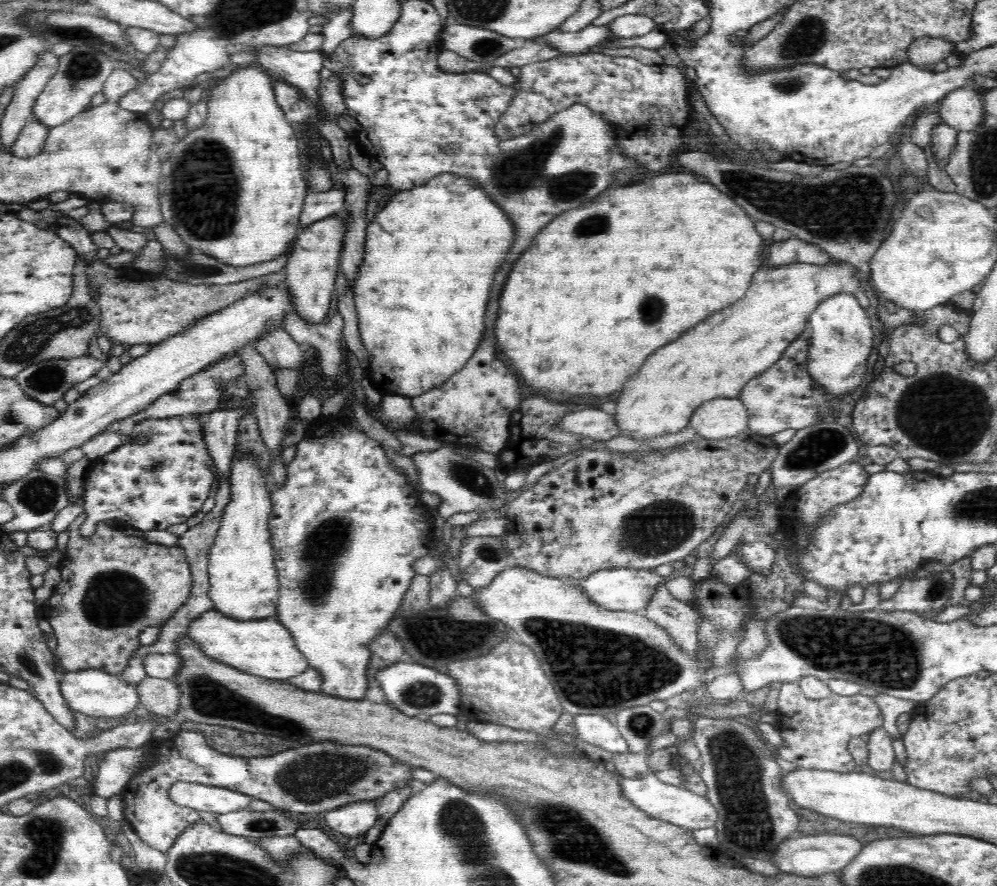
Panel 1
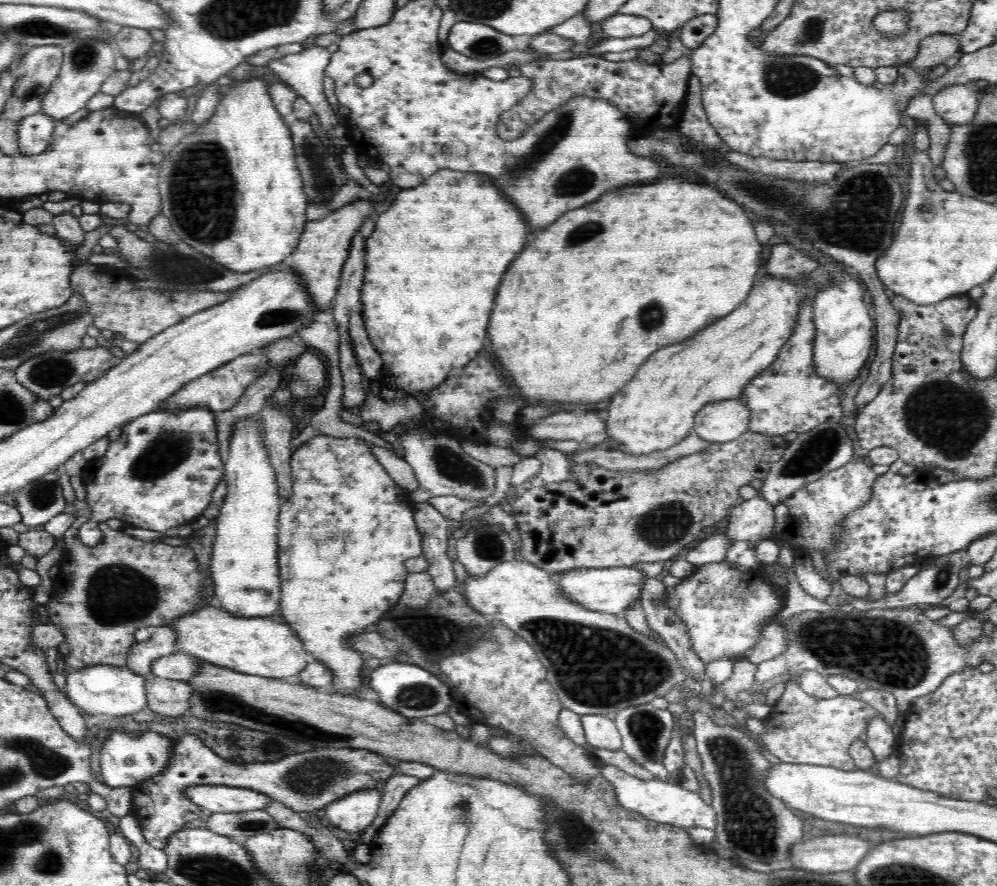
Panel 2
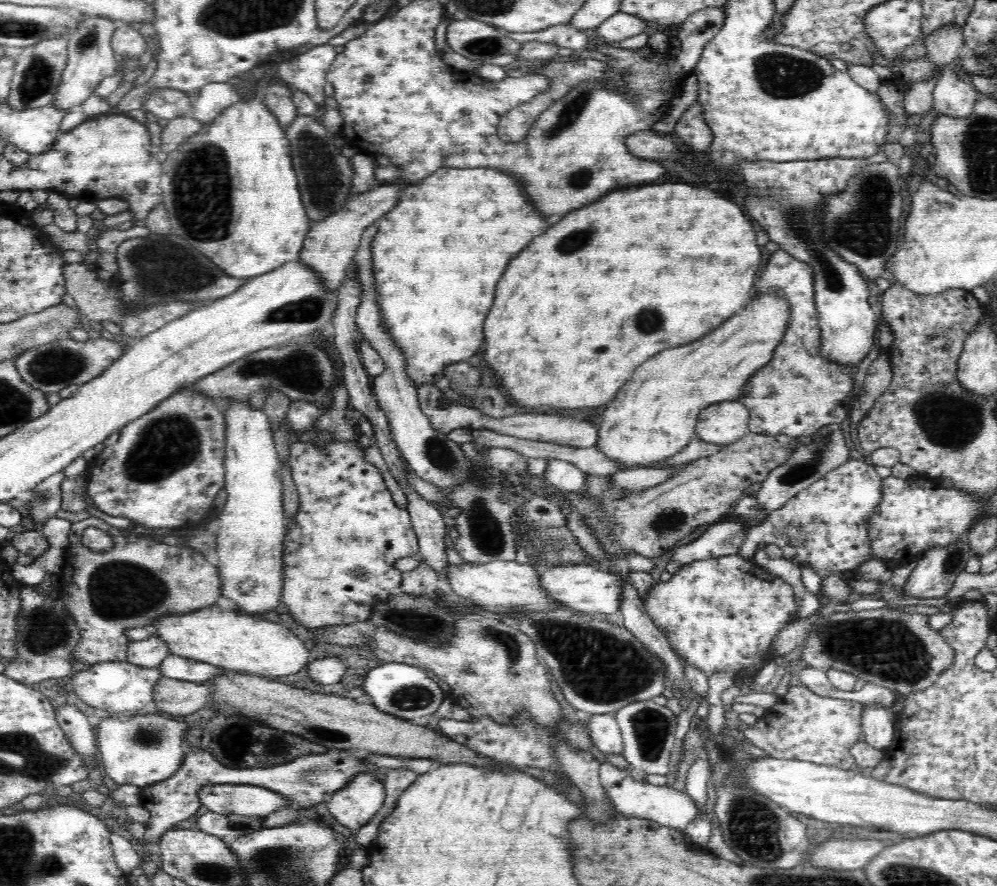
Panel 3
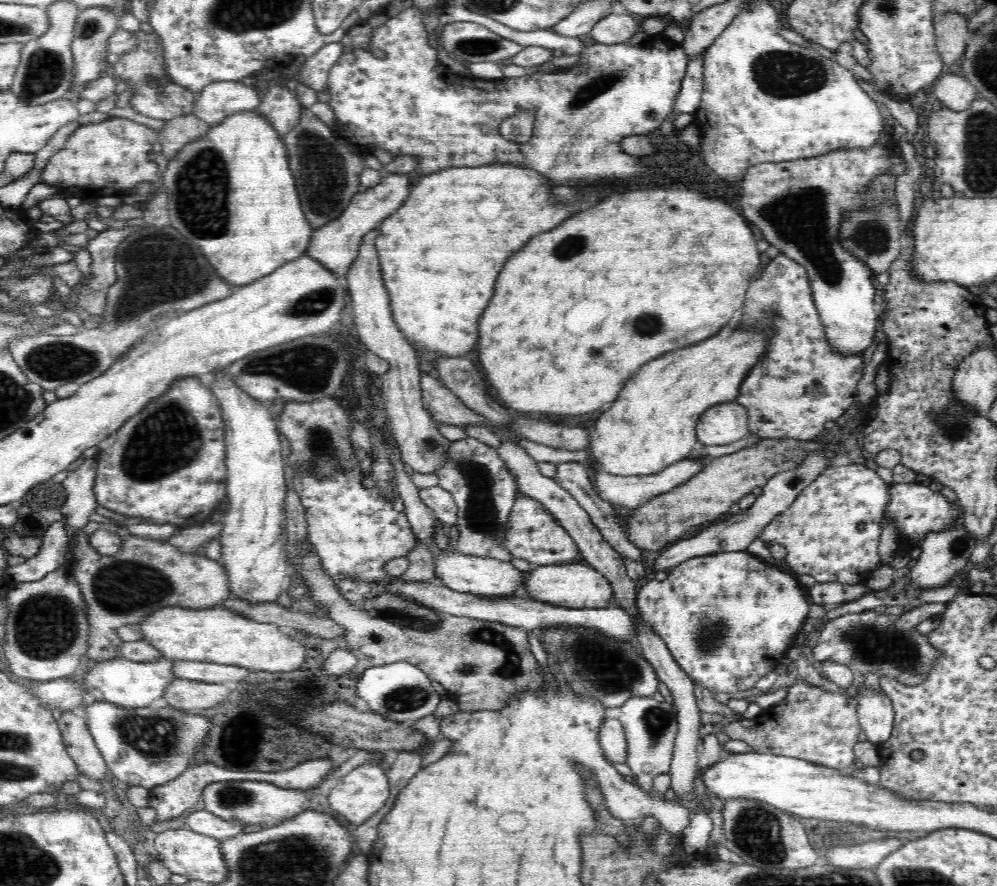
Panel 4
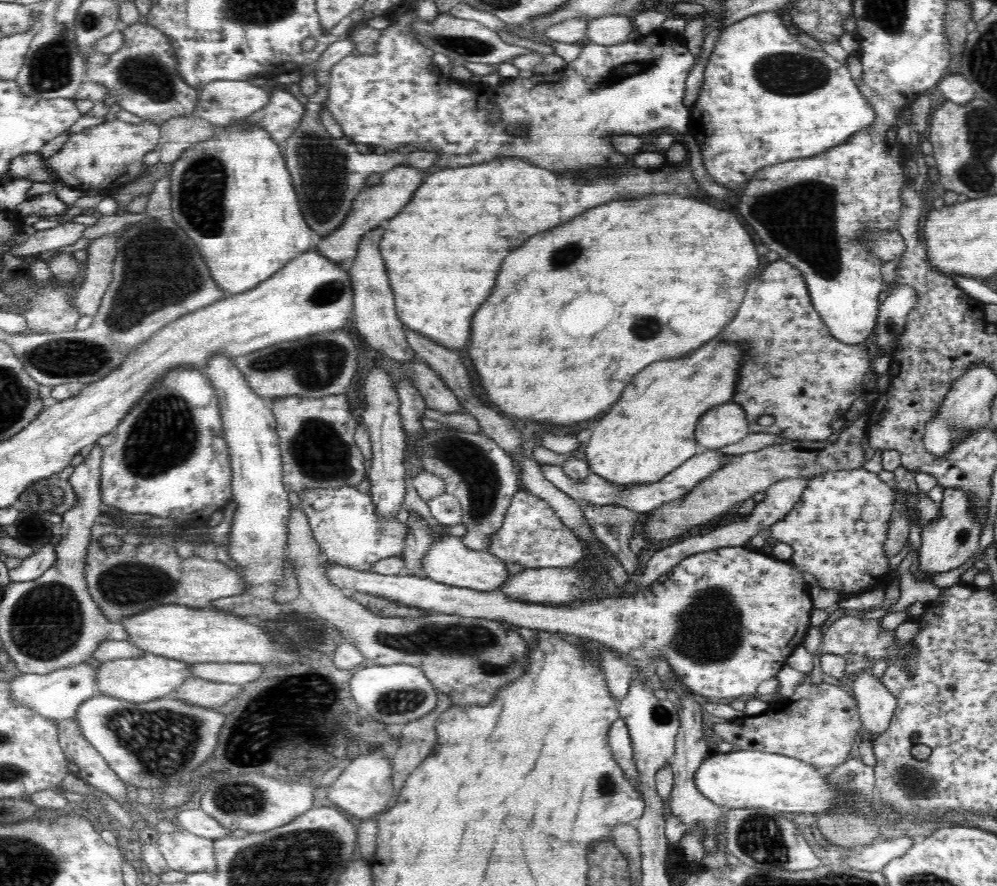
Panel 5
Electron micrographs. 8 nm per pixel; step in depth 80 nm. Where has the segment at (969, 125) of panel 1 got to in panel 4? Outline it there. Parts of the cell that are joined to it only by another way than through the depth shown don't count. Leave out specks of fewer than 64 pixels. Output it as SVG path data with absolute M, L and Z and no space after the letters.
M960 74L941 75L932 84L934 96L940 100L942 107L954 111L966 110L976 100L976 87Z

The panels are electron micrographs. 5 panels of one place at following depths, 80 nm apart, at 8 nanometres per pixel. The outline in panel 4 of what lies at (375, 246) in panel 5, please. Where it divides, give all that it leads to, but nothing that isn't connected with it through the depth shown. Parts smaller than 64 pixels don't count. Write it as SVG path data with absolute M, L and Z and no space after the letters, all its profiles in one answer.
M379 228L365 234L358 256L345 274L351 296L353 322L356 324L358 338L365 344L367 350L388 361L388 365L390 365L390 370L386 374L379 375L378 395L382 399L390 432L397 442L402 462L409 464L416 473L430 474L448 460L450 441L442 436L433 419L423 408L420 360L418 360L418 353L398 330L396 323L394 323L394 317L392 317L390 296L388 296L388 290L382 281L378 249L375 247L375 240L379 234Z

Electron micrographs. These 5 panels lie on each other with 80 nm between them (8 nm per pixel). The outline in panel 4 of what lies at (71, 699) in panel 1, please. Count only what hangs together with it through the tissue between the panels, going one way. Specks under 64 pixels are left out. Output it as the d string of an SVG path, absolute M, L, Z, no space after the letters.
M120 657L99 662L82 676L81 682L86 691L94 695L96 701L114 703L120 707L148 707L153 700L162 698L170 682L177 679L172 671L174 666L171 660L165 658L158 658L156 662L134 662Z

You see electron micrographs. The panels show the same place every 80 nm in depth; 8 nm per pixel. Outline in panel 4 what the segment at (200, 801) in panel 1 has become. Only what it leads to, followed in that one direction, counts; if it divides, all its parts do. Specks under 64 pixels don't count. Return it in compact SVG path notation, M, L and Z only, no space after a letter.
M238 780L238 782L214 782L214 784L206 785L202 798L204 798L204 808L208 812L228 822L236 820L245 826L259 825L270 828L282 821L293 819L306 810L310 796L304 790L290 790L274 786L269 782Z

